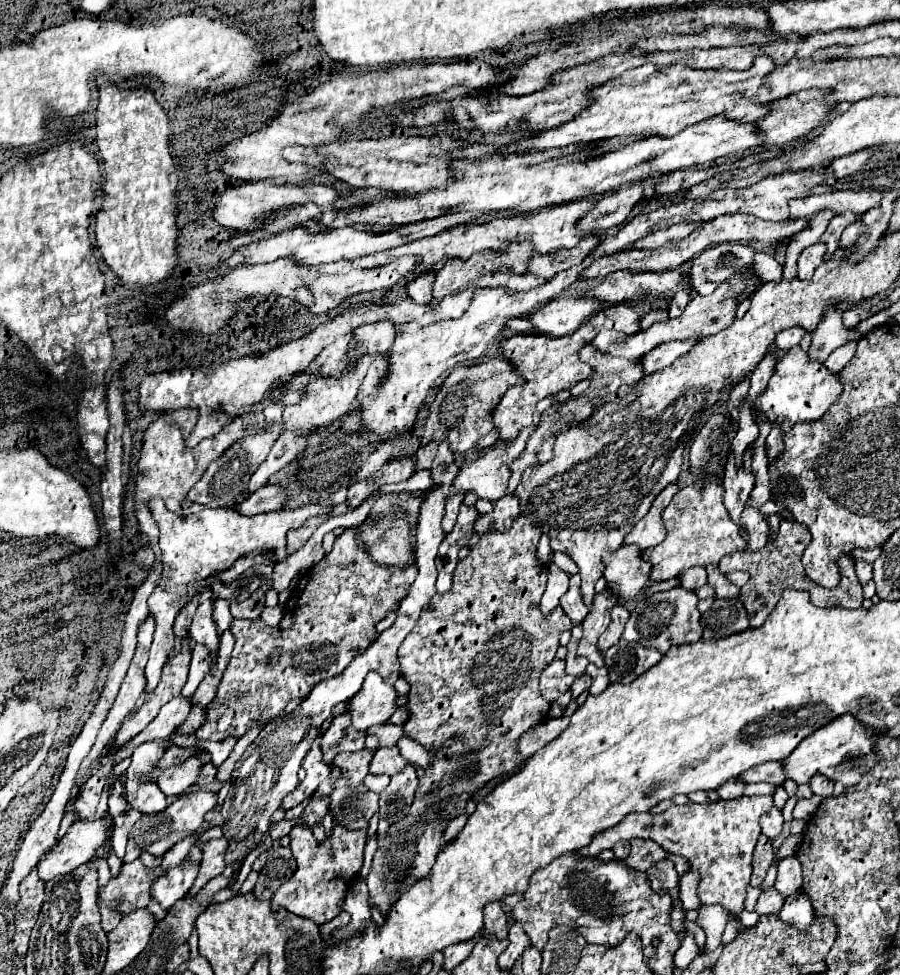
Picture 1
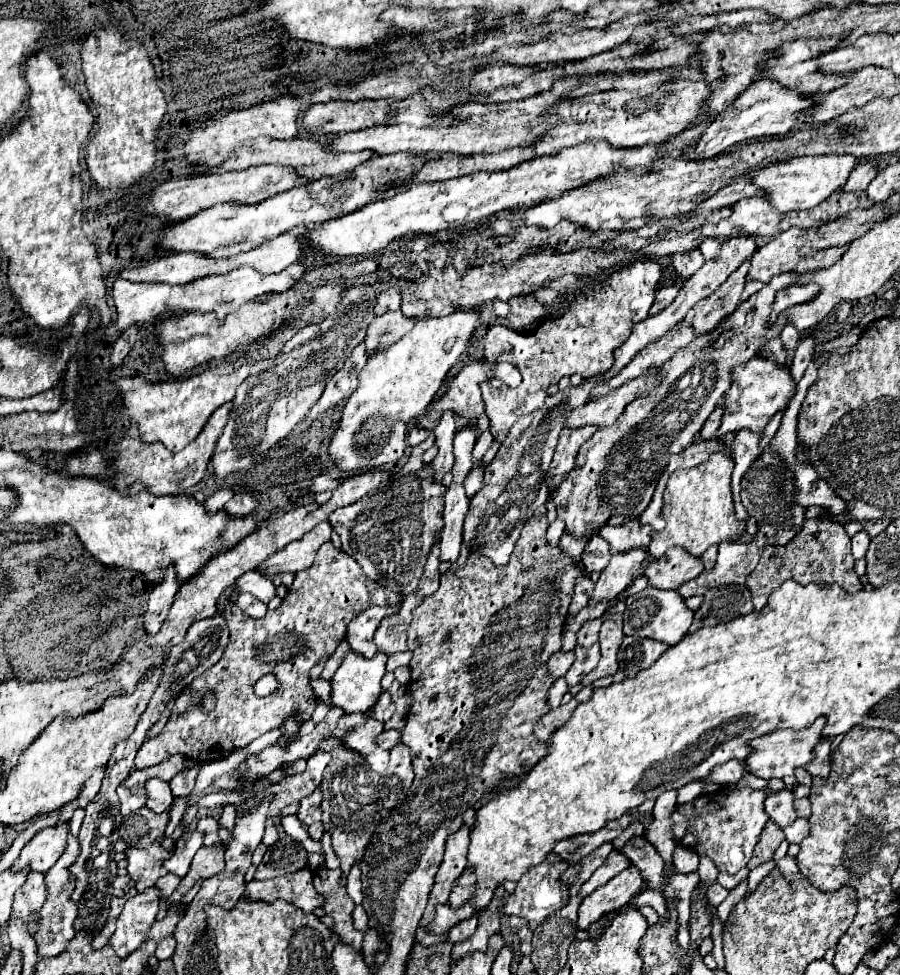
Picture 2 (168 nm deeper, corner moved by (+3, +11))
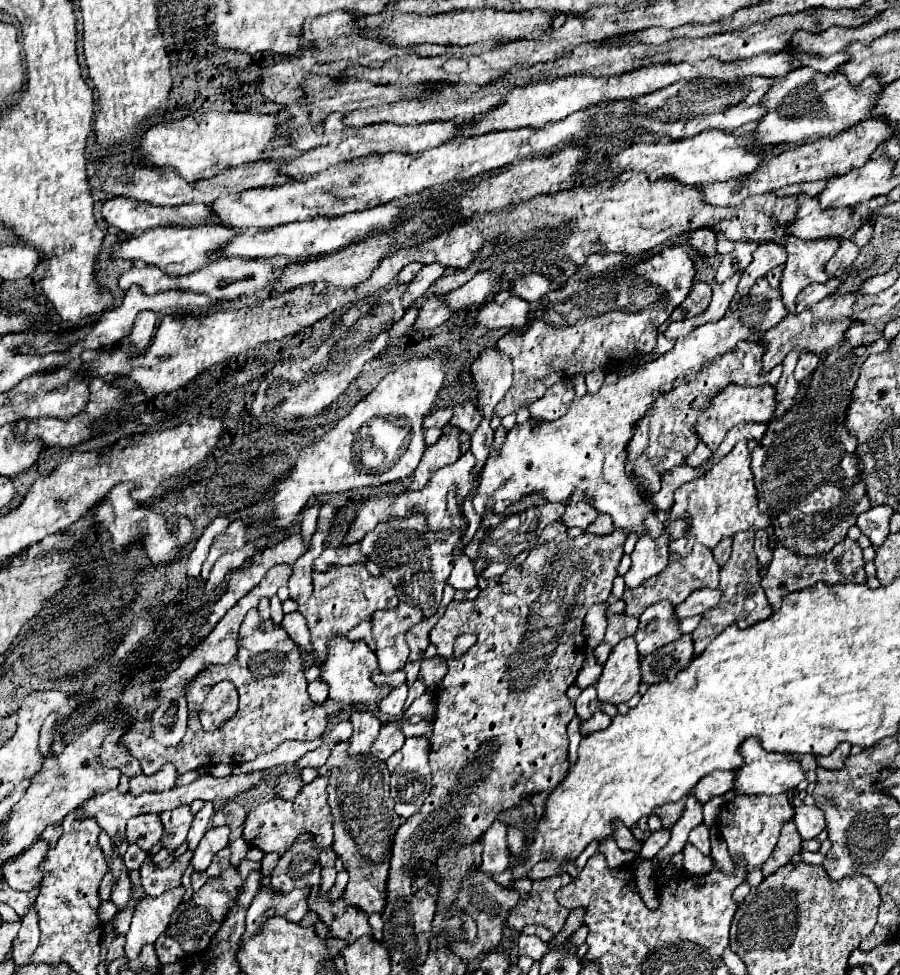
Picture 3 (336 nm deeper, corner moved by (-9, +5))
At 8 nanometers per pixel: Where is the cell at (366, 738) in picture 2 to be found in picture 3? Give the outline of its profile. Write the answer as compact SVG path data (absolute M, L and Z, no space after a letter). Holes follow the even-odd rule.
M353 711L349 715L349 721L353 723L353 733L349 739L349 753L351 755L369 753L375 741L375 735L381 729L381 721L371 711Z

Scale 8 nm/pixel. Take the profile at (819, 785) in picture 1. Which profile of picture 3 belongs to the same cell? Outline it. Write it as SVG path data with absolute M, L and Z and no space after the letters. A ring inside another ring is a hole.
M841 743L831 755L825 755L825 757L817 757L817 763L825 769L841 769L845 759L849 757L849 751L851 751L851 745L849 743Z

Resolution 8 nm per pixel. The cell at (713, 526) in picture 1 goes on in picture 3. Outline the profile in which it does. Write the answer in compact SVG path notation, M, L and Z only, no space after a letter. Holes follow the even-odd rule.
M739 441L733 451L723 457L705 477L689 481L675 491L673 517L685 517L689 521L689 535L671 541L671 551L677 555L687 555L695 543L715 547L721 539L733 537L739 531L765 529L769 519L757 509L757 489L751 473L751 453L747 441Z

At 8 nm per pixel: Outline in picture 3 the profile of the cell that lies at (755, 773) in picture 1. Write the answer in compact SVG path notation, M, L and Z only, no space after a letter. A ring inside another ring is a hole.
M715 771L711 775L705 775L695 791L691 793L699 803L707 803L711 797L715 795L725 795L731 787L733 787L733 779L735 779L735 773L733 771Z

